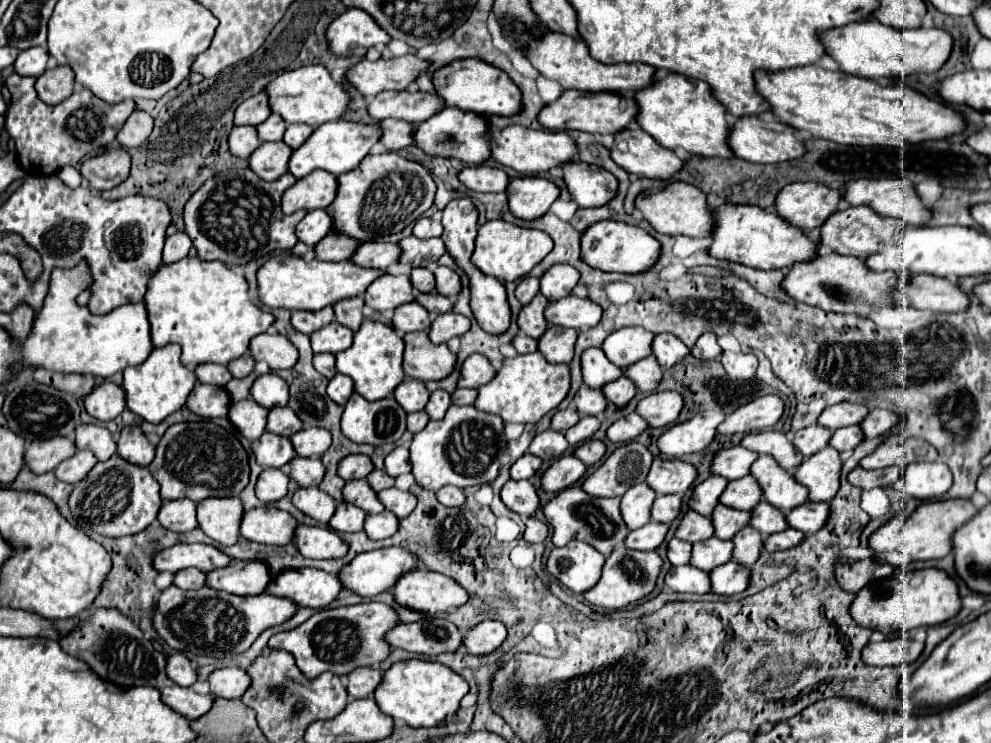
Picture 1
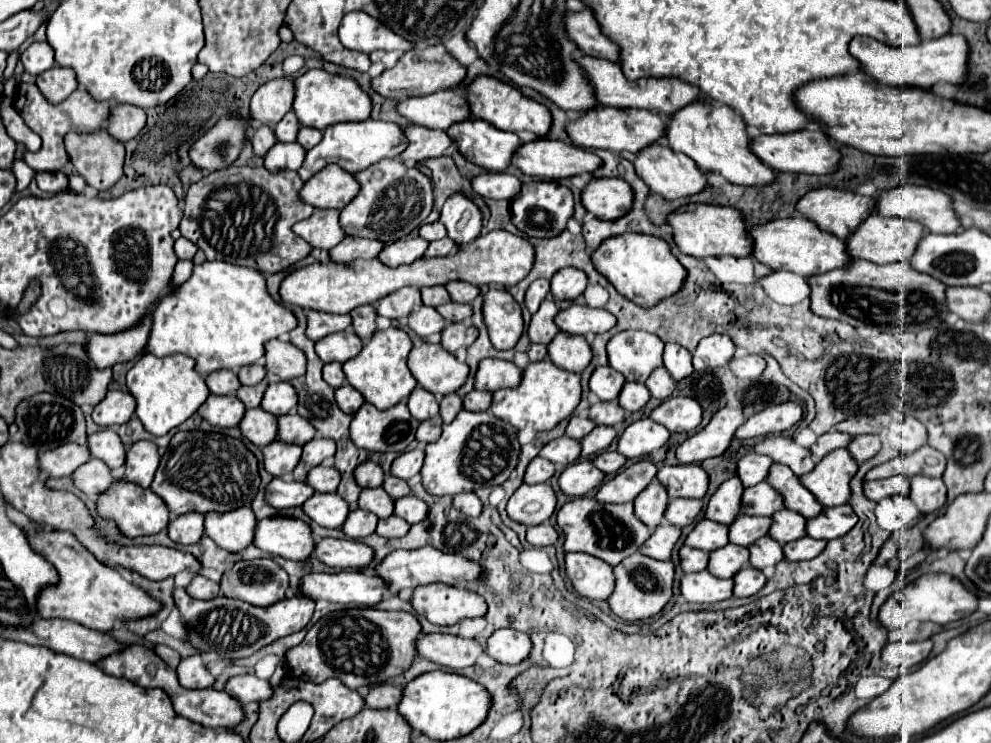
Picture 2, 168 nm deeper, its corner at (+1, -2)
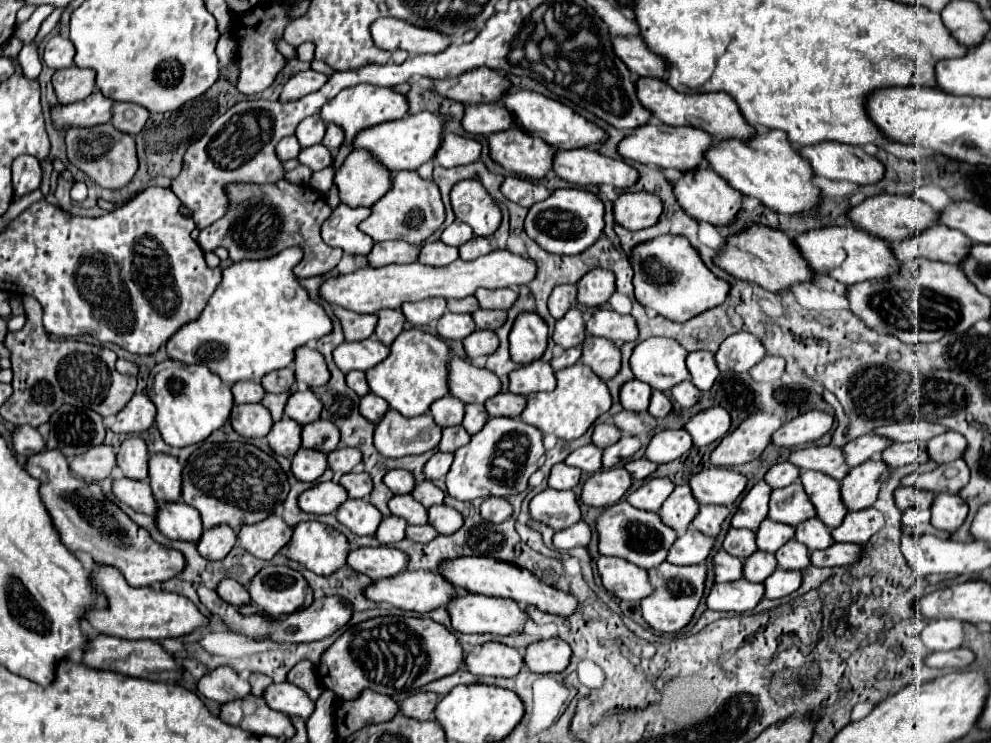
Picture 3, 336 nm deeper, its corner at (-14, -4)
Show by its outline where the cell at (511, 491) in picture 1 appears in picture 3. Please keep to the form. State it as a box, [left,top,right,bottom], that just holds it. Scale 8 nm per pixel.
[528,487,580,531]

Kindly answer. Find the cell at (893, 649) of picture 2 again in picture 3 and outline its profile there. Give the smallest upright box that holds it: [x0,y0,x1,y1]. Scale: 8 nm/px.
[924,647,974,669]

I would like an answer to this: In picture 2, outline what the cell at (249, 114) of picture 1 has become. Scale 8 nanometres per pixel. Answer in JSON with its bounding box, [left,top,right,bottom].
[251,77,295,123]

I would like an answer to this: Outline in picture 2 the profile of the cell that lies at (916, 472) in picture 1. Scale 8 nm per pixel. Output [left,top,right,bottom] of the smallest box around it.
[911,475,947,515]

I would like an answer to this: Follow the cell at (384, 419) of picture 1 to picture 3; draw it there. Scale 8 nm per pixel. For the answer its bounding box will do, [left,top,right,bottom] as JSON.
[374,409,442,457]

